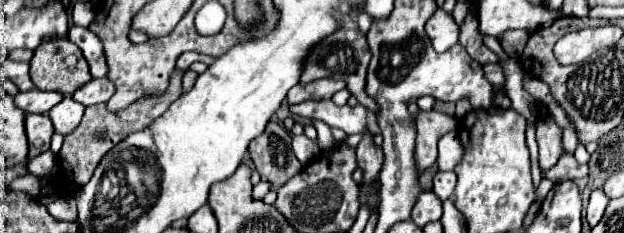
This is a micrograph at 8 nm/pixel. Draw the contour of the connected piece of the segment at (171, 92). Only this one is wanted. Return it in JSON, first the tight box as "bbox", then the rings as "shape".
{"bbox":[60,70,184,186],"shape":[[[174,70],[174,74],[172,74],[172,80],[170,80],[170,86],[168,86],[168,90],[162,94],[162,96],[158,96],[158,98],[142,98],[142,100],[138,100],[138,102],[134,102],[132,106],[128,106],[128,108],[124,108],[124,110],[120,110],[120,112],[108,112],[106,110],[106,104],[96,104],[96,106],[88,106],[86,108],[86,112],[84,112],[84,118],[82,118],[82,122],[80,122],[80,126],[72,132],[72,134],[68,134],[66,138],[64,138],[64,146],[62,146],[62,150],[60,150],[60,168],[64,170],[62,172],[62,176],[66,178],[66,180],[72,180],[74,184],[78,184],[78,186],[84,186],[88,180],[90,180],[90,176],[92,176],[92,172],[96,170],[96,166],[98,166],[98,162],[100,162],[100,158],[112,148],[112,146],[116,146],[120,140],[124,140],[128,134],[132,134],[132,132],[138,132],[138,130],[144,130],[146,126],[150,126],[160,114],[164,114],[166,112],[166,108],[182,94],[182,74],[184,72],[180,72],[180,70]]]}

